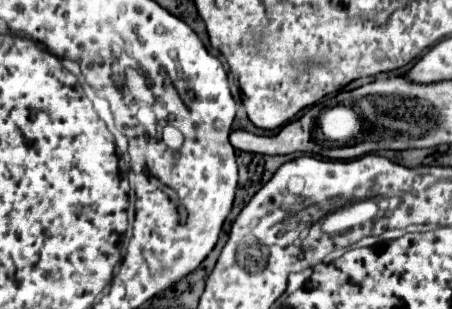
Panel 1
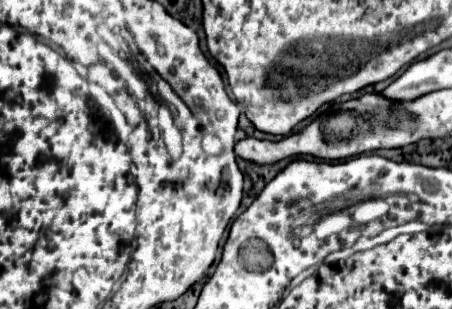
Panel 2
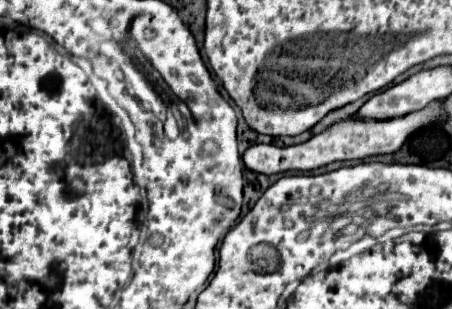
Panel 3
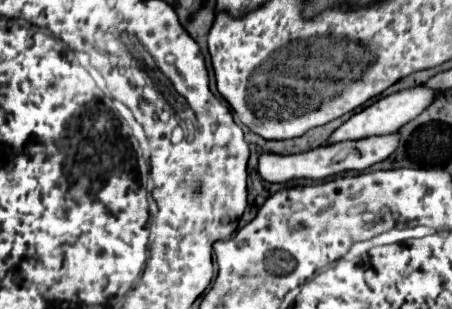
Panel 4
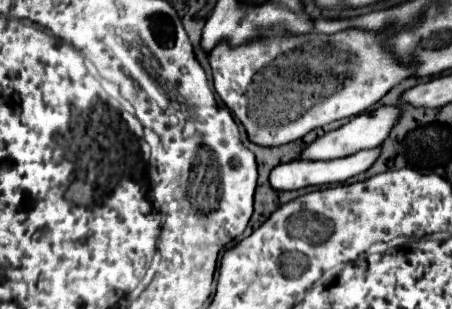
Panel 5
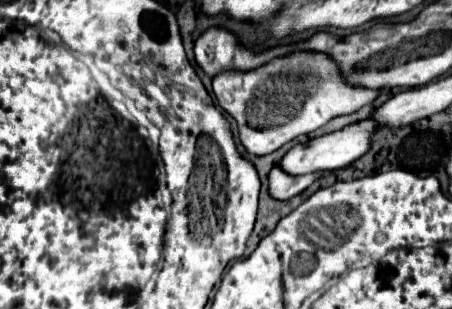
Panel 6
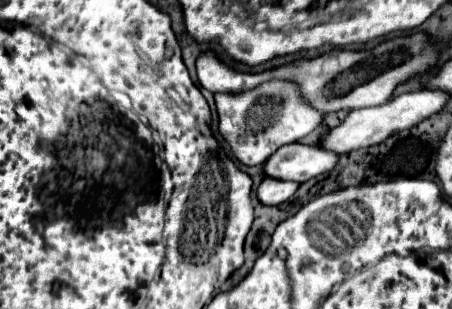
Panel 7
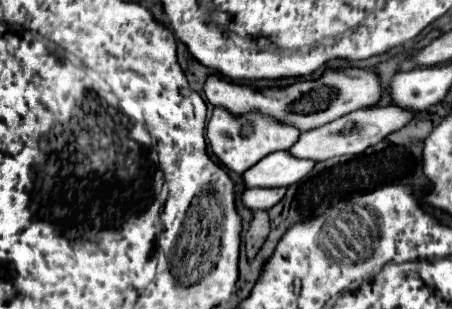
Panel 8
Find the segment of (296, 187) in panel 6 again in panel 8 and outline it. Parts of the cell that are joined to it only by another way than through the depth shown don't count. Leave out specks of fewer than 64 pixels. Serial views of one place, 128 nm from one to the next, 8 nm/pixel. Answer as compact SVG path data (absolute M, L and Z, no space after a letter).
M250 188L250 190L244 190L242 204L252 212L270 210L274 204L282 200L284 192L286 188Z

